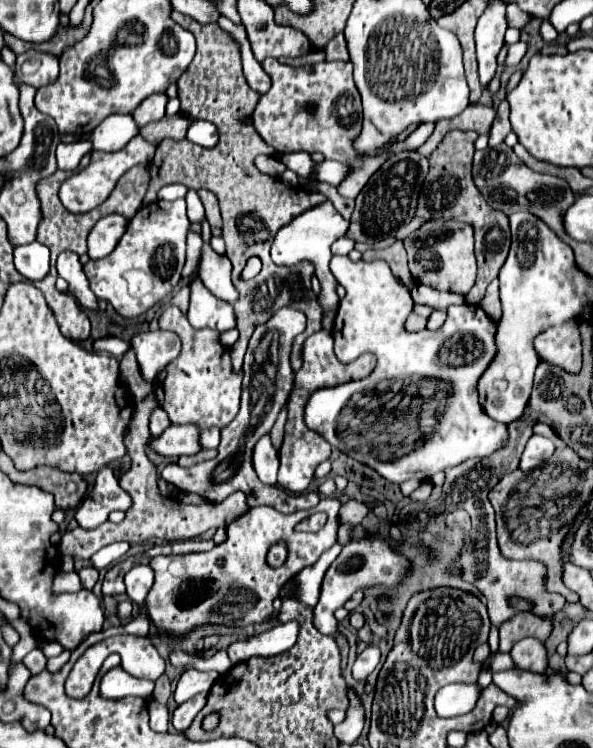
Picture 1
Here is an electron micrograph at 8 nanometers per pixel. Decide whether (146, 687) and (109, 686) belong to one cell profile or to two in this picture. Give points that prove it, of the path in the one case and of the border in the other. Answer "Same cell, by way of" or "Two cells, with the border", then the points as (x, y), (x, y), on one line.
Same cell, by way of (128, 688)

